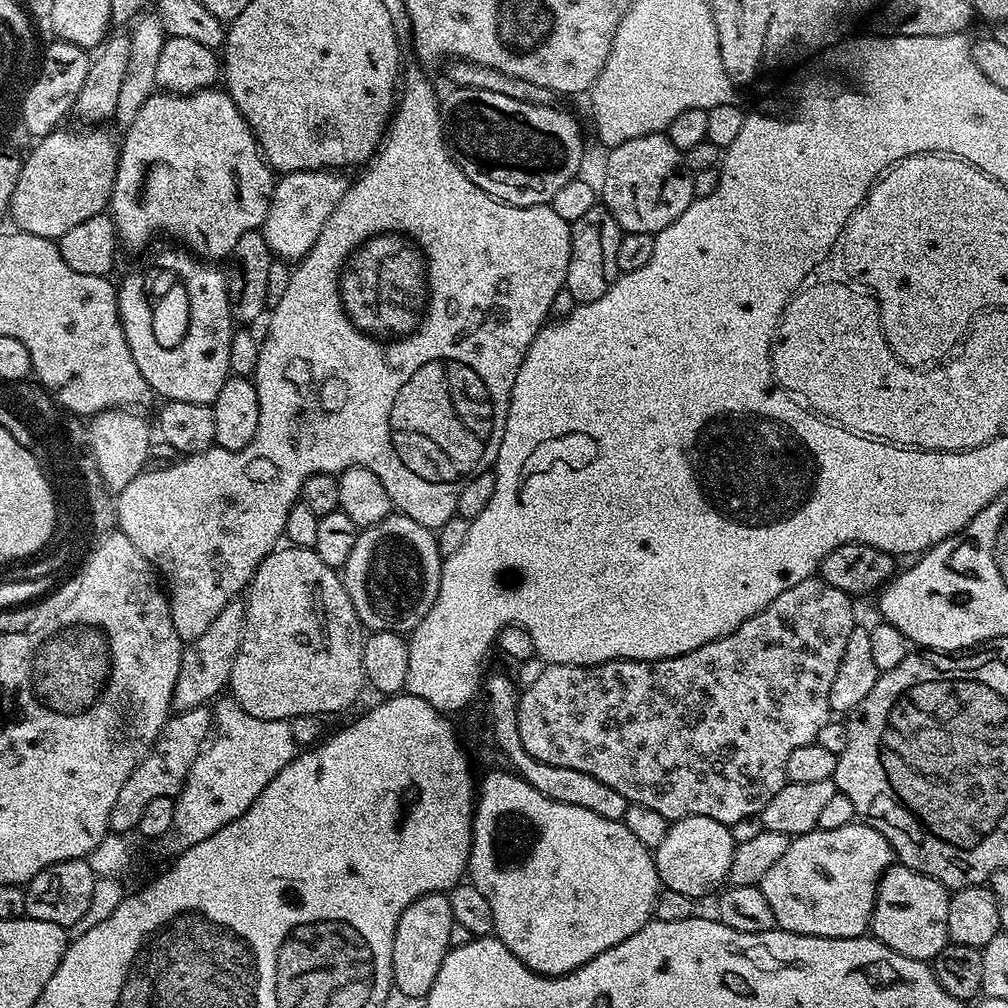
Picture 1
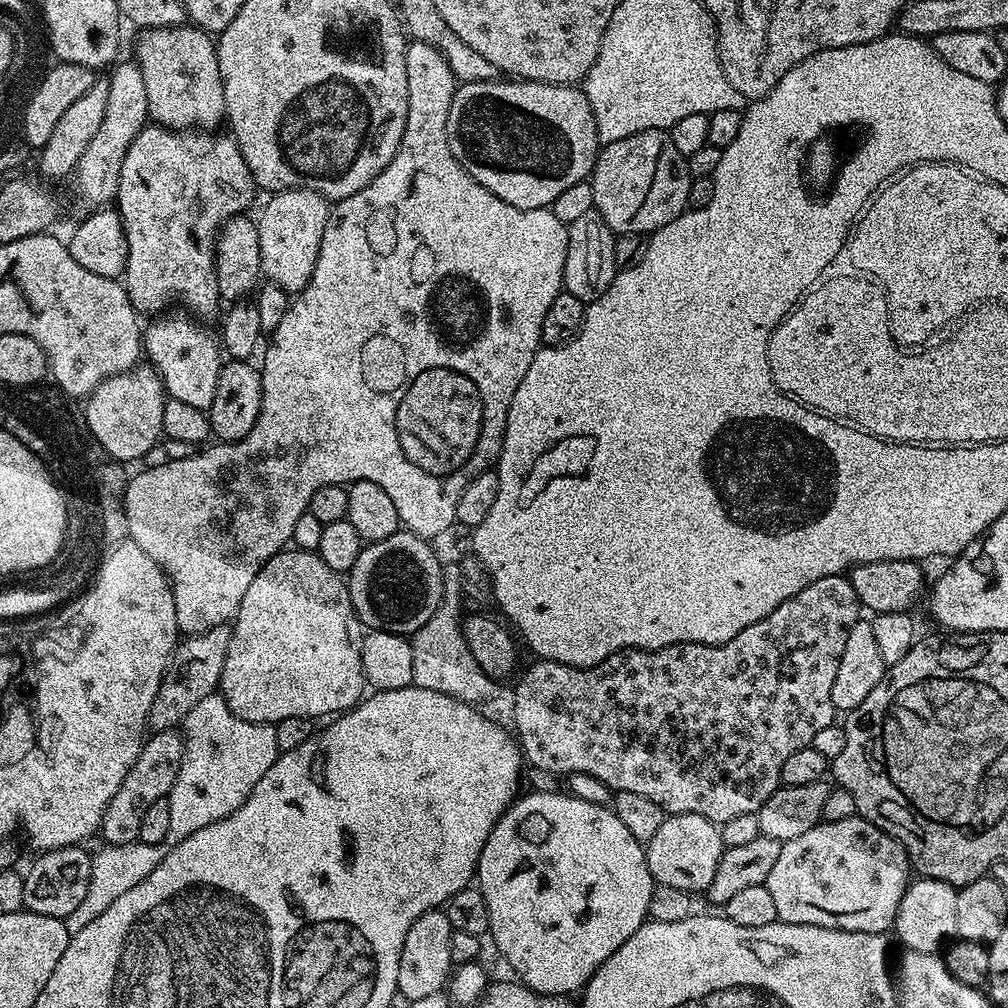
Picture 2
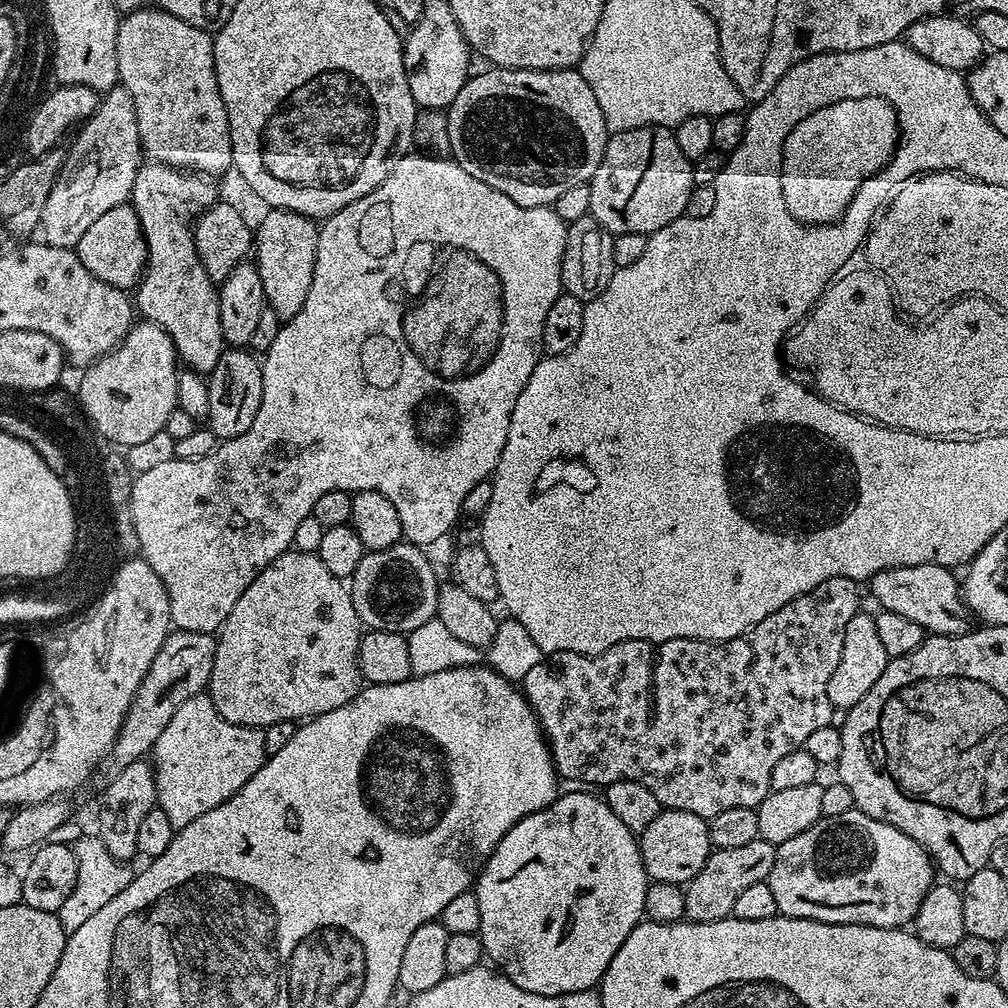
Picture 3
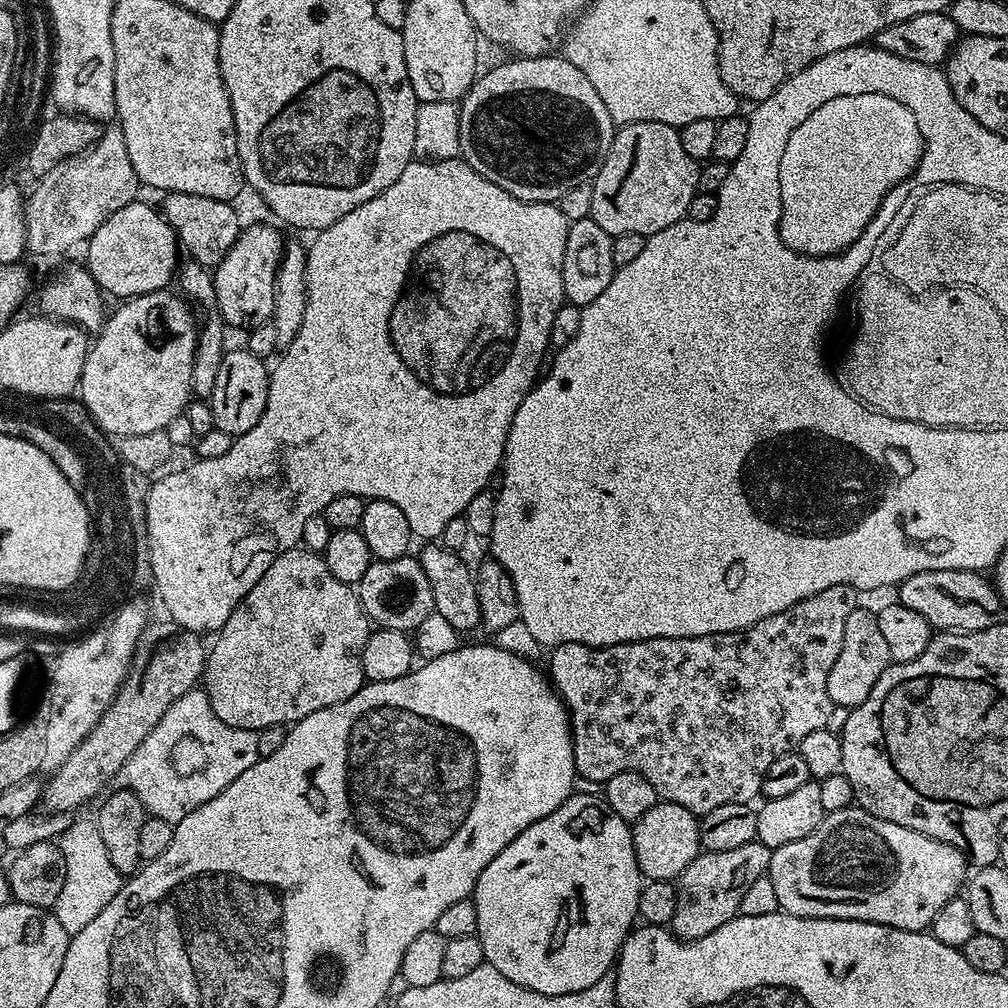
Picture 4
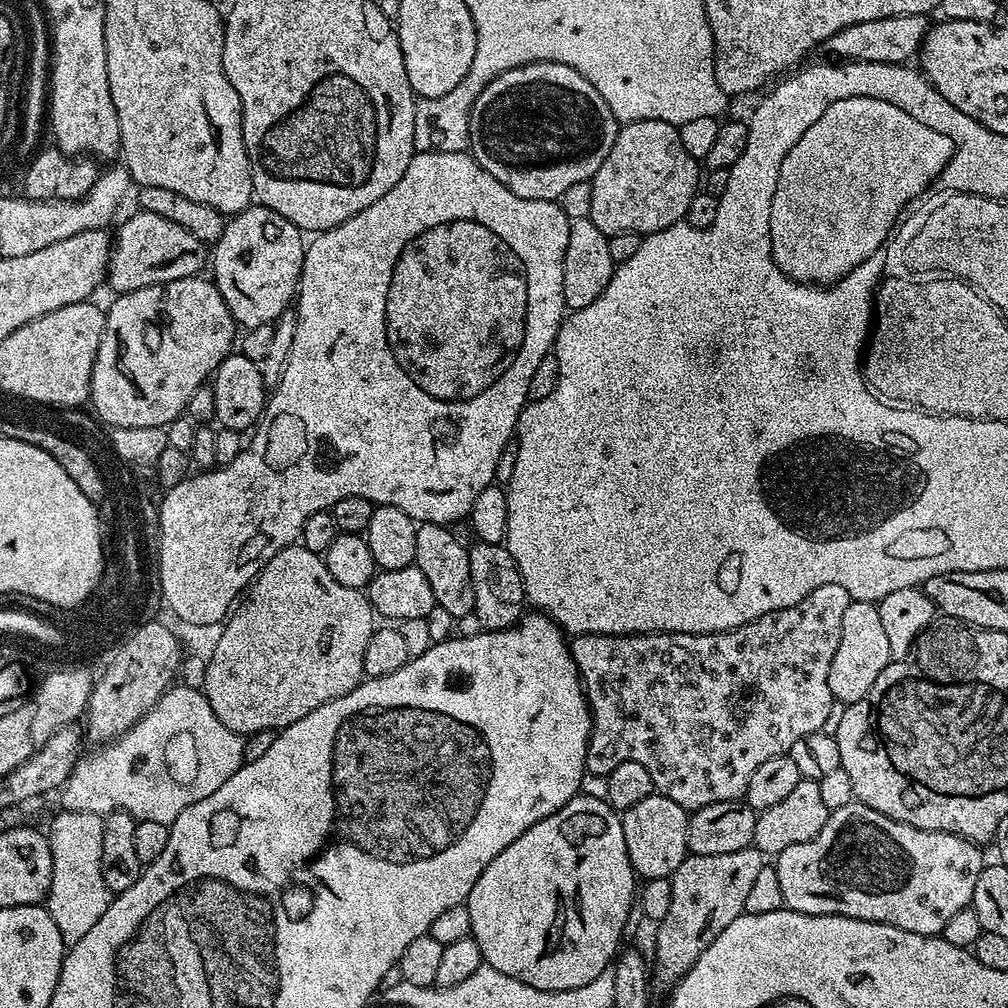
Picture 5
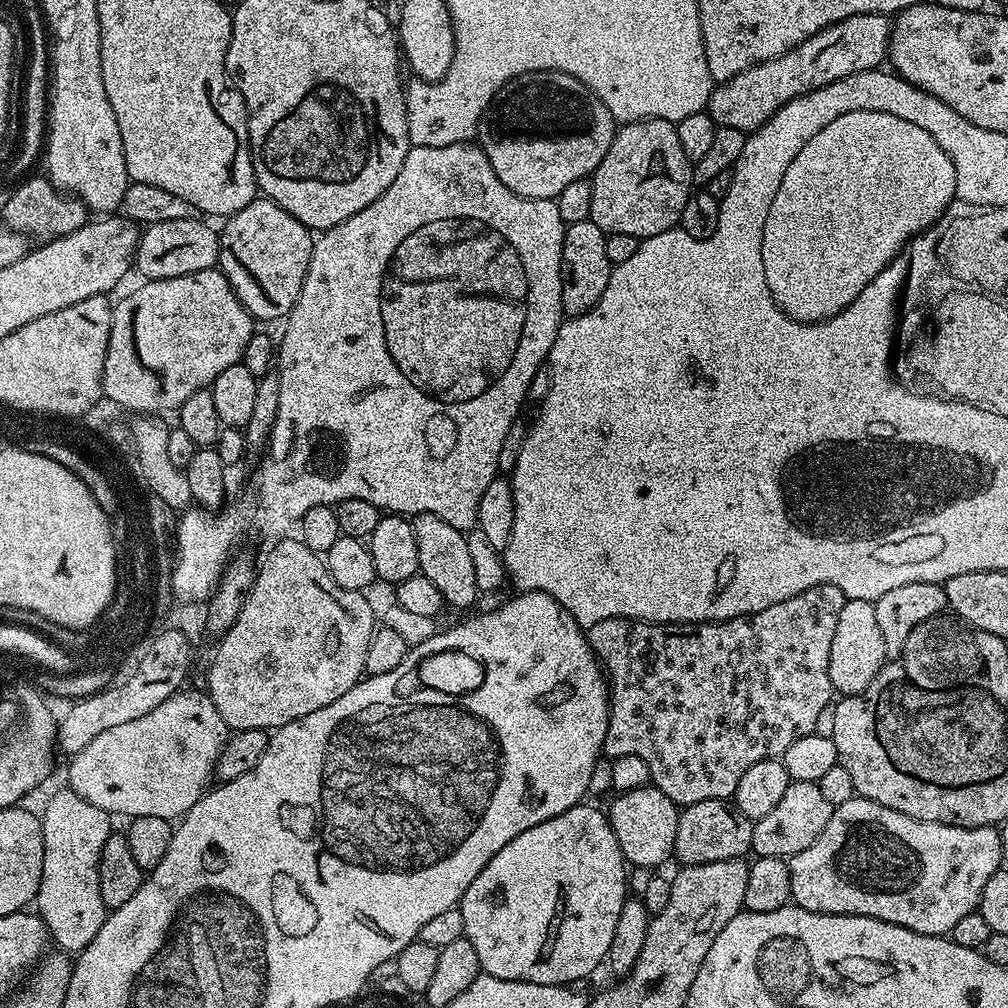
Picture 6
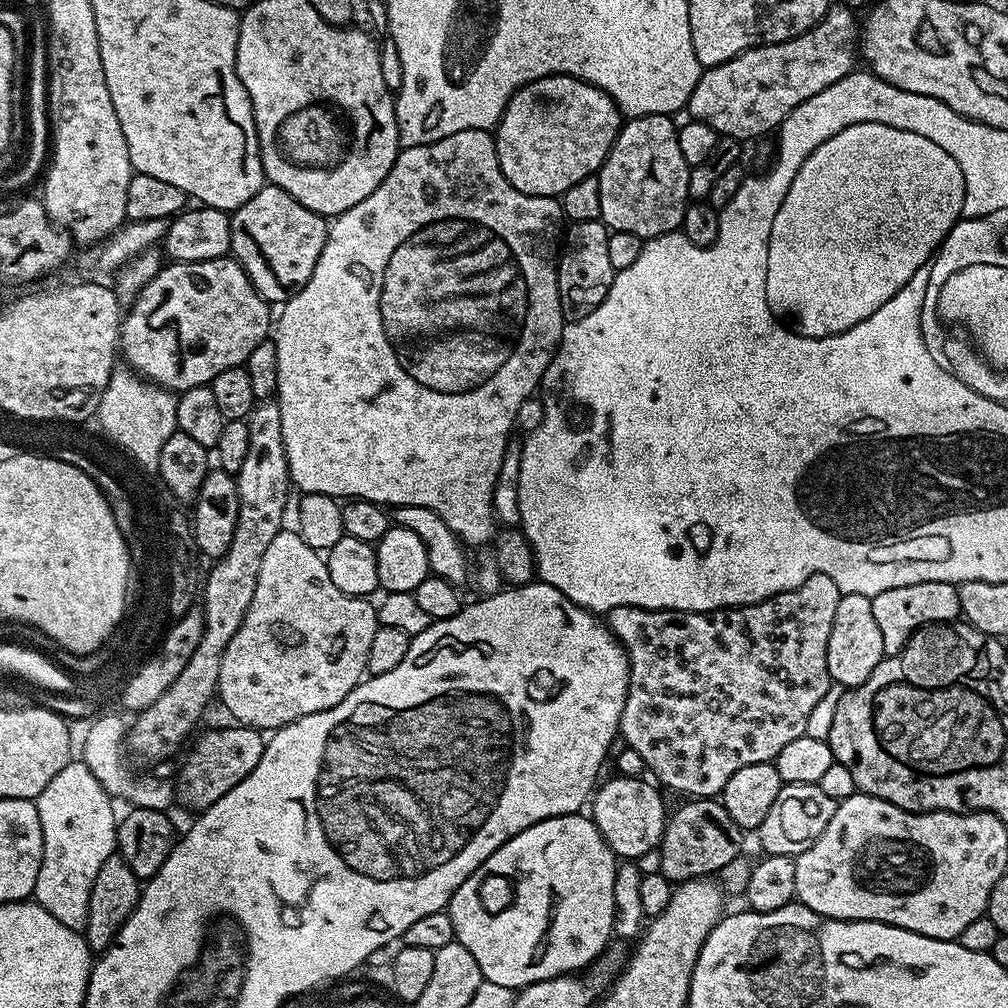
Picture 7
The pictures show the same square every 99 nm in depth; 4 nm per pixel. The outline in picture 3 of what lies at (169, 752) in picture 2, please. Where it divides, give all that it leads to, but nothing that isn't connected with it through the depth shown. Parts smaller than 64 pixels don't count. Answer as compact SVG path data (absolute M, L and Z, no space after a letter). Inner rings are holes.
M147 759L130 762L121 772L111 777L112 781L104 788L100 796L100 841L114 859L121 862L132 862L137 859L138 830L142 818L157 807L156 774L153 765Z

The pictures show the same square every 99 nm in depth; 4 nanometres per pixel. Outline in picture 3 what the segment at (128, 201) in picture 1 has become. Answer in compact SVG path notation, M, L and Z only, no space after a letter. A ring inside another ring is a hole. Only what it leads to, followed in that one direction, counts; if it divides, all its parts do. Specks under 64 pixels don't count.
M155 162L141 163L136 181L132 187L130 203L138 214L142 234L148 241L148 263L144 275L134 292L134 304L143 319L162 326L176 343L176 354L184 360L189 369L201 374L211 374L218 366L218 358L226 351L222 334L222 314L220 313L220 290L217 284L206 274L198 258L196 239L192 233L194 221L204 209L217 203L215 179L199 172L189 172L183 168L171 168L169 164Z

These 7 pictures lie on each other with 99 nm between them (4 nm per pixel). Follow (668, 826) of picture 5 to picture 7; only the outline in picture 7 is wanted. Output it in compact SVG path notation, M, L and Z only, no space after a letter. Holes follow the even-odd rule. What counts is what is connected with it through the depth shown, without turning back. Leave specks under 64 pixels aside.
M619 774L613 777L613 780L605 779L595 789L590 800L590 819L598 826L602 838L617 858L636 862L641 859L639 856L644 856L647 852L655 853L659 849L670 812L669 809L664 809L661 789L651 779Z

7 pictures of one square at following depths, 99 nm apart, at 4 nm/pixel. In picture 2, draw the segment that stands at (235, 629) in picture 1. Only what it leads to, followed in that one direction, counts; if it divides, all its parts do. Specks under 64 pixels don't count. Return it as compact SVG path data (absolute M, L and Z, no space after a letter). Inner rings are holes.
M231 623L219 624L205 632L197 632L181 639L168 659L168 668L160 683L154 706L148 715L149 729L167 732L183 725L186 714L202 702L202 698L213 695L220 687L222 666L226 662L226 650L232 637Z

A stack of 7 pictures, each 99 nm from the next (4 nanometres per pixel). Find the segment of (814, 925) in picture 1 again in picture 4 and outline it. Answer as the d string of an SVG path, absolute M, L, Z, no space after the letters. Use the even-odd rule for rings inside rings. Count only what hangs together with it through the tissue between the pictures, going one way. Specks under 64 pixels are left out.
M853 806L846 810L827 813L818 826L818 830L814 830L814 834L806 834L806 838L798 838L798 842L789 842L787 846L778 846L772 849L772 857L768 863L766 874L774 886L774 891L780 903L780 911L788 912L791 916L815 916L817 920L861 920L862 922L906 930L907 932L922 932L931 929L934 914L938 914L938 910L942 910L942 906L946 906L946 902L950 902L955 896L961 895L969 872L969 861L964 853L959 852L954 846L946 846L946 842L938 842L913 828L898 826L894 822L886 822L874 814L865 812L859 806Z

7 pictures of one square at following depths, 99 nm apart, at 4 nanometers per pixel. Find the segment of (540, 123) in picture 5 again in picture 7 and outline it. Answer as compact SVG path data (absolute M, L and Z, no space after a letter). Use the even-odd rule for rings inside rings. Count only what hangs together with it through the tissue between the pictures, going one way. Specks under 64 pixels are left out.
M547 76L512 95L494 129L494 147L510 186L531 196L560 198L574 182L599 173L621 127L620 109L601 88L572 76Z

